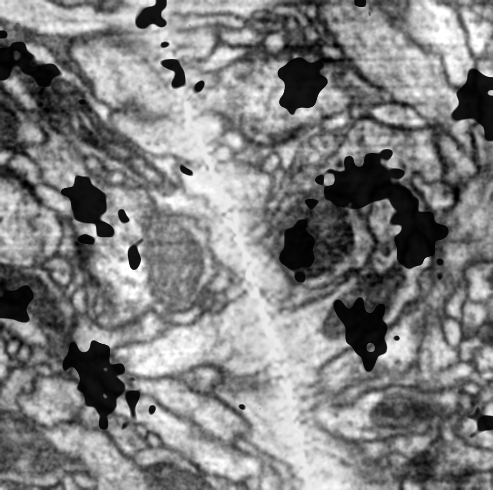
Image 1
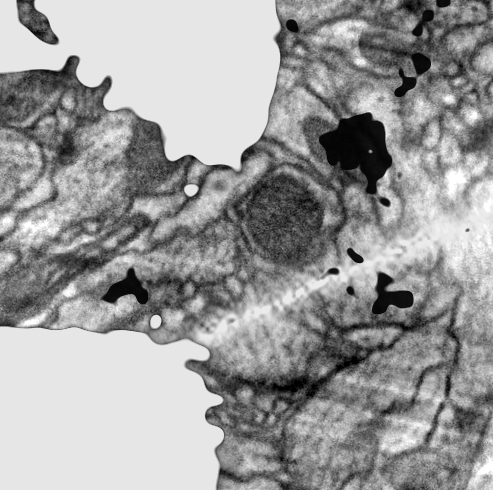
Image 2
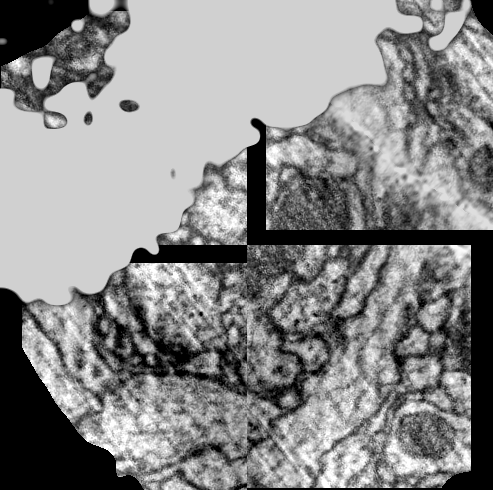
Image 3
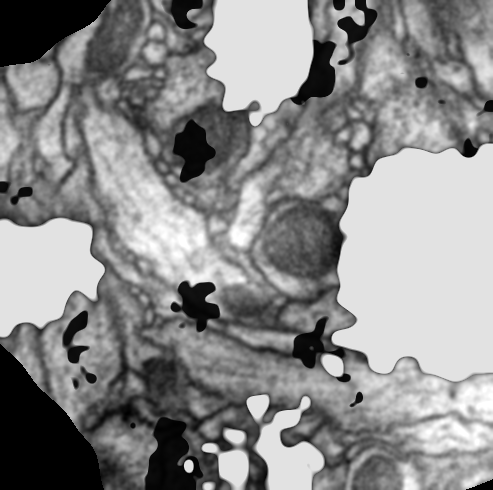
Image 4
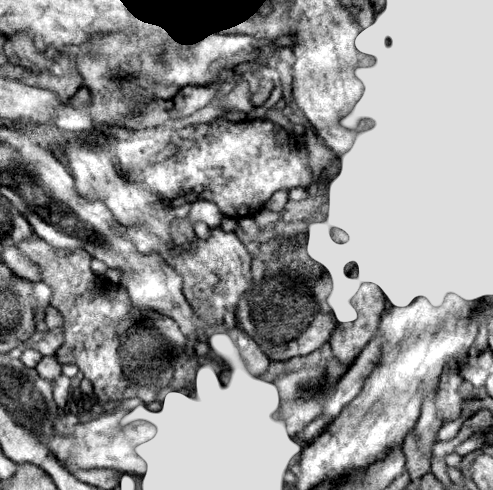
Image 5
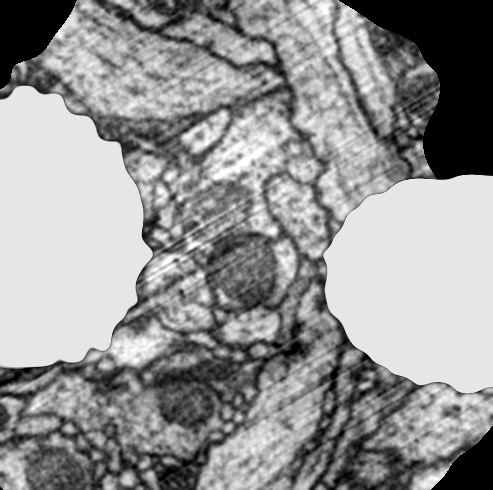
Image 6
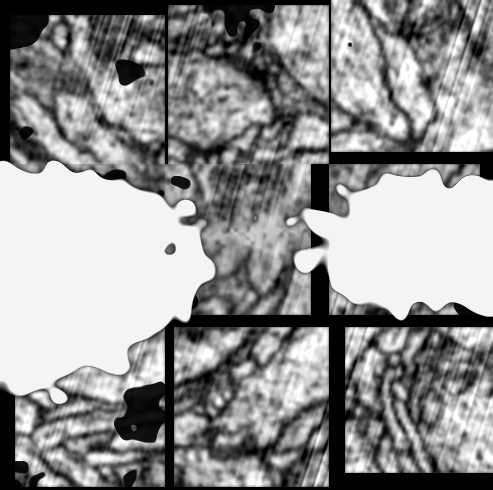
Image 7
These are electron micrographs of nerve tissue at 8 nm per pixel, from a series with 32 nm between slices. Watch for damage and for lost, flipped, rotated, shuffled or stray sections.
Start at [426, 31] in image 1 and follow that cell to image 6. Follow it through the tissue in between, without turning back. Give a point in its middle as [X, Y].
[224, 41]

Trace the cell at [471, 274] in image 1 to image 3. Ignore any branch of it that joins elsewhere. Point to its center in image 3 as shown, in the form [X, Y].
[418, 342]

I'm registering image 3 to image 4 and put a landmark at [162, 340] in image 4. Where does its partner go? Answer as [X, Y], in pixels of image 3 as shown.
[456, 147]

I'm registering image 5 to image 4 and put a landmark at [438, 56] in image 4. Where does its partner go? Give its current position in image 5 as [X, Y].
[165, 109]

